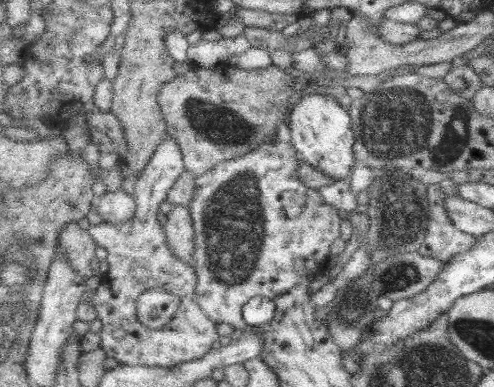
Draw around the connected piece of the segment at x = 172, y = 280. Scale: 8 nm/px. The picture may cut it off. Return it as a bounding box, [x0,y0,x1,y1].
[88,131,220,367]

